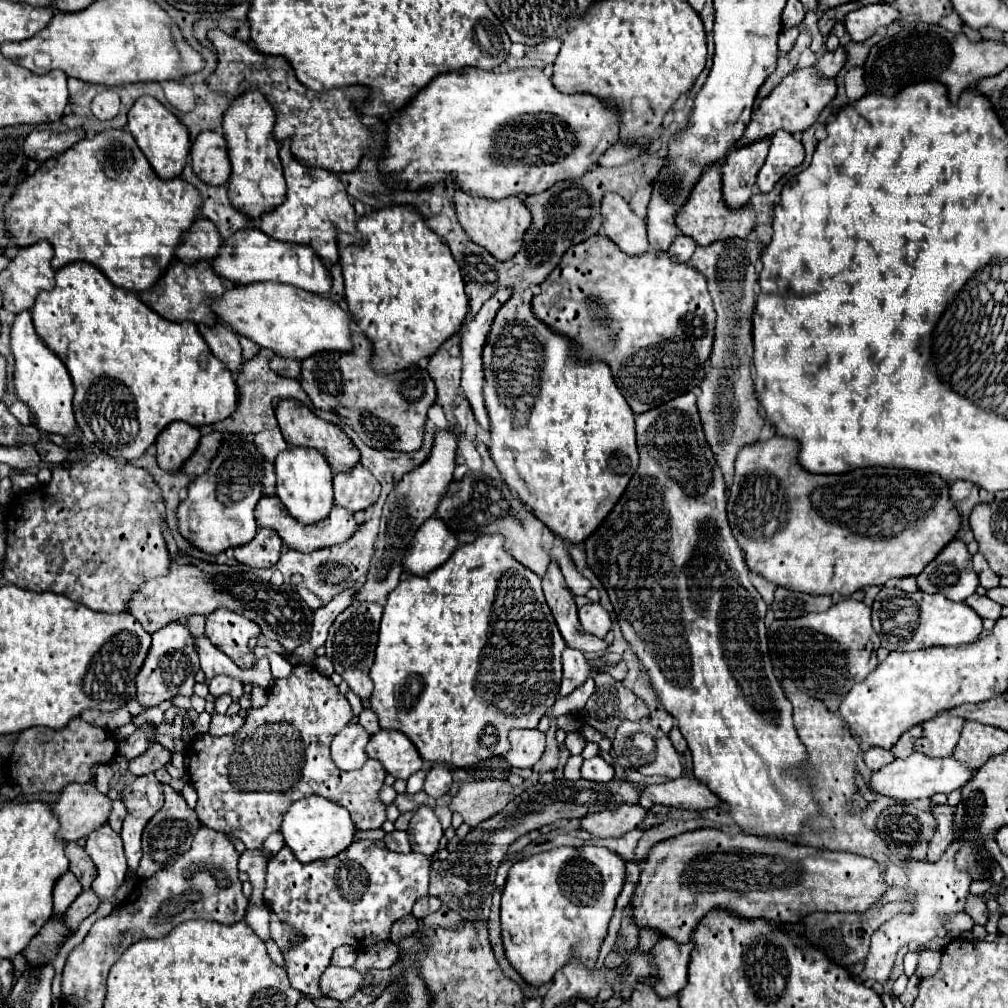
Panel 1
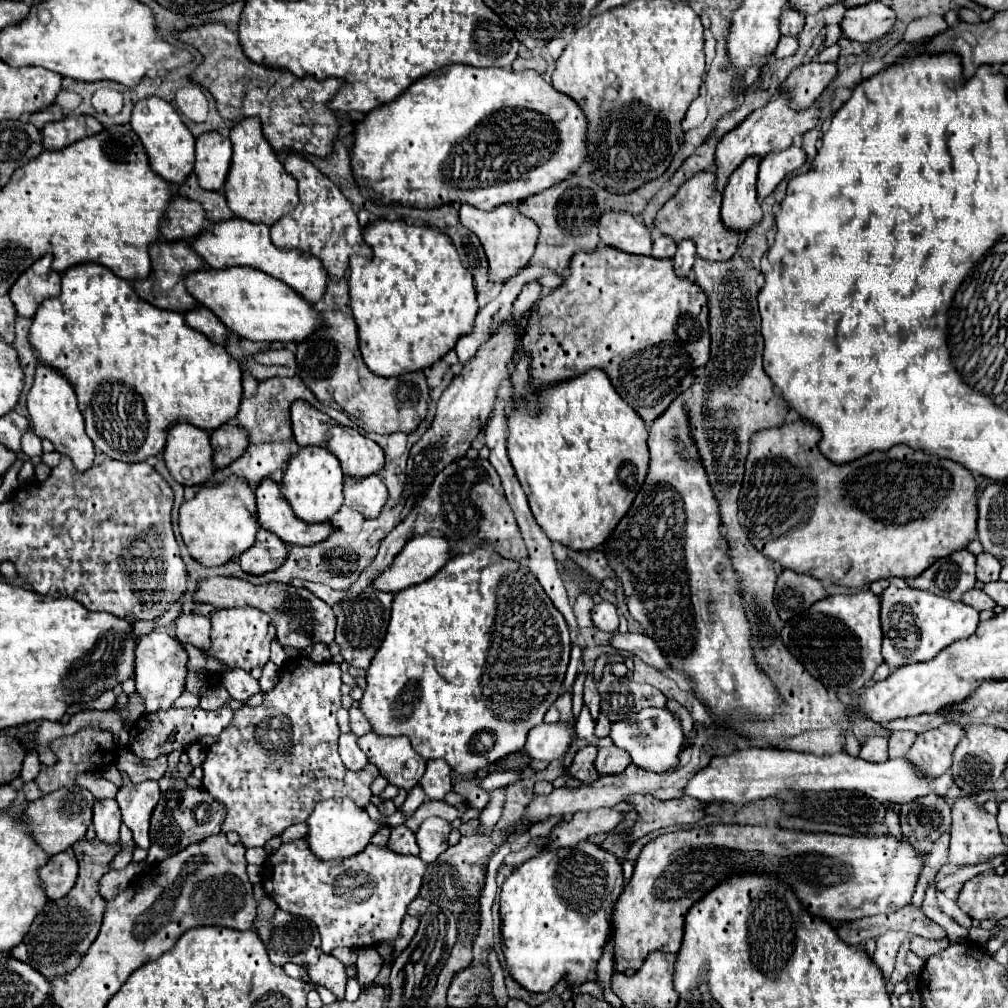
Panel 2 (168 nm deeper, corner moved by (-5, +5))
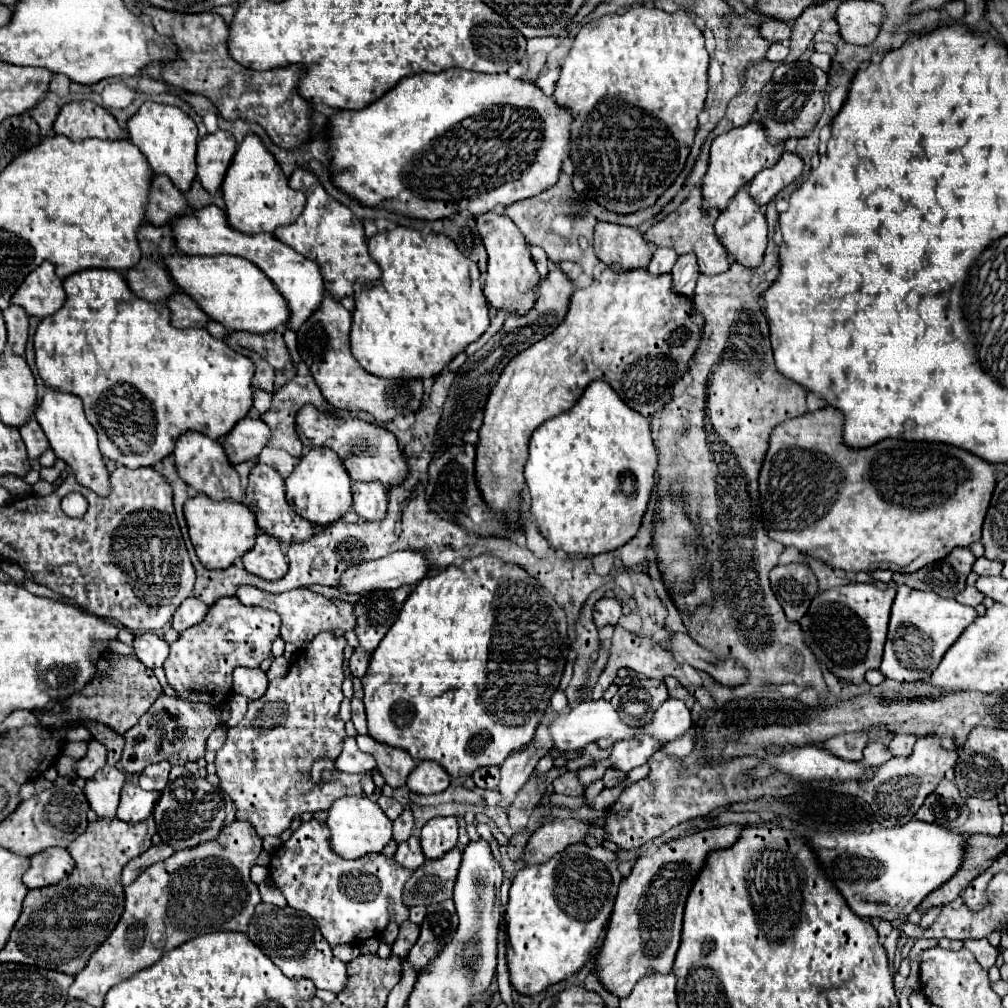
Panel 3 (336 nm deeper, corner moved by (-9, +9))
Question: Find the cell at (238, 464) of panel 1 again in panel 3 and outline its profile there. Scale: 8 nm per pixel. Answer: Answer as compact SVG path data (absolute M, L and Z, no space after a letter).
M196 494L194 498L186 500L184 516L196 556L210 570L232 566L234 560L240 558L244 552L248 552L256 542L256 534L258 534L256 516L254 510L244 502L234 502L234 500L216 502L206 494Z

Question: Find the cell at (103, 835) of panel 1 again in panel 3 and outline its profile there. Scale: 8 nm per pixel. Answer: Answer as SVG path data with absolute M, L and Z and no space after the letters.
M106 764L100 768L84 786L86 798L92 806L92 810L100 818L116 818L116 808L118 808L118 796L120 790L126 782L126 772Z

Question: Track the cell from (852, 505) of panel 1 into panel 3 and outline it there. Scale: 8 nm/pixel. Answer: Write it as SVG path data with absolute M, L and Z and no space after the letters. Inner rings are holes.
M828 406L786 420L772 430L770 446L758 478L762 522L772 540L786 548L794 546L802 554L826 562L834 570L894 570L904 574L948 556L956 546L970 546L980 540L982 522L996 484L992 464L966 450L934 442L888 438L878 446L854 450L842 442L842 420L842 414ZM824 490L828 490L828 498L822 498L826 494Z

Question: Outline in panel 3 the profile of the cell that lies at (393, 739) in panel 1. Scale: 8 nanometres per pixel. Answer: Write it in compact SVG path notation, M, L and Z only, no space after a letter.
M356 736L358 748L372 754L376 760L378 772L384 776L386 784L398 788L406 782L408 774L416 768L416 760L402 748L394 748L382 742L376 742L372 736Z

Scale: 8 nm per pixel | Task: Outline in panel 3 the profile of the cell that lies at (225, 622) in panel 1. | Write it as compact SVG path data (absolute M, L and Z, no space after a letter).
M234 596L220 598L198 626L184 630L180 634L178 642L174 642L170 646L170 654L164 662L164 672L166 672L168 684L176 690L176 694L182 700L210 702L212 706L220 706L228 700L228 696L232 692L232 670L236 666L258 668L262 660L272 658L270 648L278 636L280 636L280 616L276 612L266 610L266 608L248 608L242 602L238 602L238 598L234 598Z

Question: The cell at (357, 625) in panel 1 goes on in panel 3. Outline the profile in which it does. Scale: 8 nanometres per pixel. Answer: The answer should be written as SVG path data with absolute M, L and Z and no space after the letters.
M400 586L396 590L374 590L360 596L354 604L356 616L356 636L358 644L372 654L380 640L386 636L390 626L396 622L406 596L412 586Z

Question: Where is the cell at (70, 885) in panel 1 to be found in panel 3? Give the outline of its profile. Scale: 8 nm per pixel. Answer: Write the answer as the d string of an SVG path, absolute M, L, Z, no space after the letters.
M64 848L42 850L32 856L32 864L22 876L22 882L28 888L46 888L58 884L74 870L74 858Z

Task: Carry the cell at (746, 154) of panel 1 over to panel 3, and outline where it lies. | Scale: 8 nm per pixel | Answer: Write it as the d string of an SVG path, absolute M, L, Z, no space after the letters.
M746 184L736 192L736 196L730 200L728 208L718 216L716 236L722 240L728 254L732 254L736 262L742 262L744 266L760 266L764 250L766 250L766 232L768 232L766 218L764 218L760 206L750 196L748 184Z

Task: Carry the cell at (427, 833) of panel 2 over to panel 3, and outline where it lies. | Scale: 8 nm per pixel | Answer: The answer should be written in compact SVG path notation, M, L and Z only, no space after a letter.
M442 816L430 820L422 832L420 832L420 842L424 856L430 860L440 858L446 850L454 848L458 844L458 824L454 816Z

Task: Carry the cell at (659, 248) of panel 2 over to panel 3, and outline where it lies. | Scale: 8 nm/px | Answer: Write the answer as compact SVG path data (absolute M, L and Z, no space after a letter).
M658 246L656 252L654 252L654 256L652 256L652 260L650 260L650 264L648 264L648 268L650 268L652 274L670 272L672 266L674 266L674 262L676 262L676 258L678 258L678 254L674 250Z

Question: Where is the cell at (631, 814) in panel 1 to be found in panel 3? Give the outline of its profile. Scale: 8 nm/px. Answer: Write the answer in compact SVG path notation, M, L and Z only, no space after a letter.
M568 818L542 824L530 838L524 860L526 864L542 864L556 852L562 852L566 846L582 842L590 830L590 824L584 820Z

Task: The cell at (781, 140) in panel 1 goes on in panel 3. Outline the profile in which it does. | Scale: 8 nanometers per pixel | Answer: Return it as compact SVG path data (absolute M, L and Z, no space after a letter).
M784 152L782 158L768 170L762 170L750 182L750 196L760 204L768 204L784 186L802 174L804 160L796 152Z

